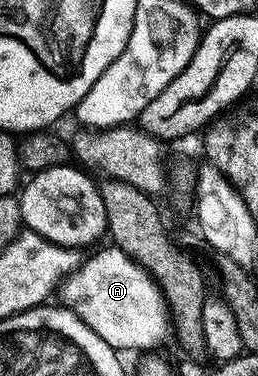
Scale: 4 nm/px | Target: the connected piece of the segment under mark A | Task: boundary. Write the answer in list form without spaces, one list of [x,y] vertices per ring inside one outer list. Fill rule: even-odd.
[[[107,245],[103,251],[96,252],[91,259],[90,256],[83,258],[81,265],[68,278],[63,279],[60,288],[61,295],[61,306],[76,313],[76,317],[80,317],[80,321],[84,321],[84,325],[88,325],[92,333],[96,333],[96,337],[100,337],[119,353],[125,353],[125,351],[153,352],[150,350],[160,346],[165,341],[166,334],[171,334],[172,315],[168,310],[161,288],[132,256],[125,255],[119,247]]]

